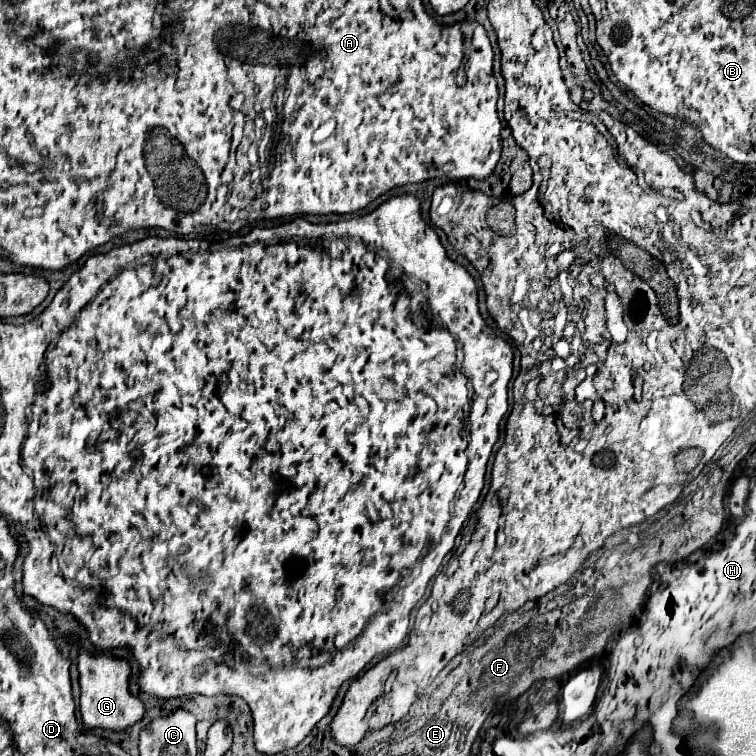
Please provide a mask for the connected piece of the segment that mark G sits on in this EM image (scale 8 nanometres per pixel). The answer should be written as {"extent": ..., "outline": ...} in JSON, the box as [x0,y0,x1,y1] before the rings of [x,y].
{"extent":[78,651,144,729],"outline":[[[80,651],[78,657],[78,671],[80,671],[80,711],[82,721],[88,729],[126,729],[144,717],[144,705],[128,691],[128,677],[130,665],[126,659],[114,657],[92,657],[86,651]]]}

